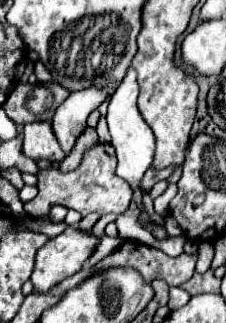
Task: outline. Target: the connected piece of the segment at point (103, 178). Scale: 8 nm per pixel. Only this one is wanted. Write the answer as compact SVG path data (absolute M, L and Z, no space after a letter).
M97 143L83 153L81 165L69 173L59 171L57 165L51 165L49 169L41 169L37 173L39 193L37 193L37 199L33 199L33 215L45 217L45 215L49 215L53 205L63 205L67 209L75 209L81 215L125 213L131 203L133 191L121 177L115 175L115 167L117 167L115 149L109 143Z

